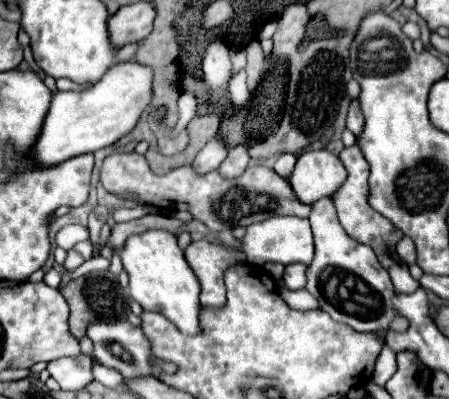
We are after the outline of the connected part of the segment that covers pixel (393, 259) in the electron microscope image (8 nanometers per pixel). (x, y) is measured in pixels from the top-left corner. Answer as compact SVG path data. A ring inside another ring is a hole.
M354 144L354 146L344 148L344 150L340 152L340 160L342 160L342 164L344 164L346 170L348 170L348 178L346 178L344 186L334 194L332 200L334 200L334 206L336 206L336 210L338 210L338 220L340 220L342 228L348 232L348 236L352 236L354 240L358 240L358 242L362 242L362 244L368 244L368 246L376 252L380 264L390 272L390 278L394 280L394 288L396 288L398 292L406 292L406 294L408 294L408 292L418 290L418 288L420 288L418 280L414 280L414 278L410 276L408 264L396 254L396 244L398 244L398 240L402 238L402 232L400 232L388 218L382 218L382 216L368 204L368 190L370 190L370 186L368 186L368 170L370 170L370 168L368 168L366 158L362 156L360 148Z

